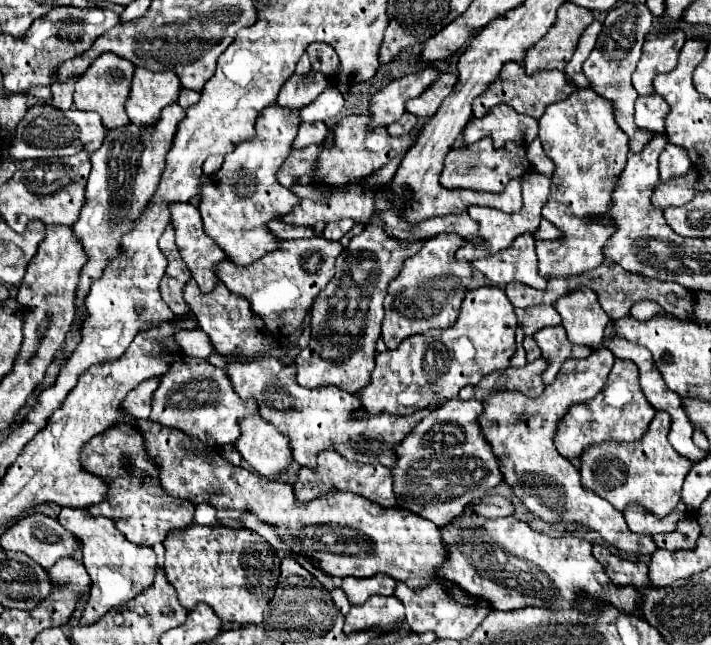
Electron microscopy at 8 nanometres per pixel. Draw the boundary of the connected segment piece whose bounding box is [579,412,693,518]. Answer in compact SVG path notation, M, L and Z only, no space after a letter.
M657 412L641 440L601 442L589 446L579 458L581 460L579 472L583 476L583 486L587 490L593 490L601 498L609 500L619 512L623 512L629 502L639 502L659 518L671 514L681 498L681 486L693 462L677 454L677 450L669 444L667 440L669 428L671 428L669 414Z

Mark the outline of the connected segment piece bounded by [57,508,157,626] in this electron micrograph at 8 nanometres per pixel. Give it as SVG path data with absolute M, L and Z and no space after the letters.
M61 508L57 522L67 528L81 544L83 564L91 576L91 596L87 600L87 606L81 616L81 624L87 626L89 622L95 622L101 618L107 610L121 606L135 598L141 590L149 588L153 584L153 576L157 570L157 556L153 548L137 546L129 542L115 526L111 518L105 516L93 516L89 510L77 510L77 508Z

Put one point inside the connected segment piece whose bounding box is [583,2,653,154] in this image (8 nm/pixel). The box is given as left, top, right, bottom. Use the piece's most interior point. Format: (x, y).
(609, 67)

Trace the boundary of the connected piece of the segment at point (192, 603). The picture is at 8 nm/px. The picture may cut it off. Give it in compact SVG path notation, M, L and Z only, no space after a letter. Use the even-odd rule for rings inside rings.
M191 524L183 530L171 530L163 542L165 546L165 564L163 570L167 574L167 580L171 586L177 590L179 604L187 610L193 610L199 602L209 604L215 614L231 624L261 624L263 622L263 612L265 606L271 602L275 594L275 586L279 580L279 556L275 554L275 548L265 542L259 534L255 534L249 528L233 530L227 526L199 526ZM251 548L251 558L243 556L241 564L241 550Z

